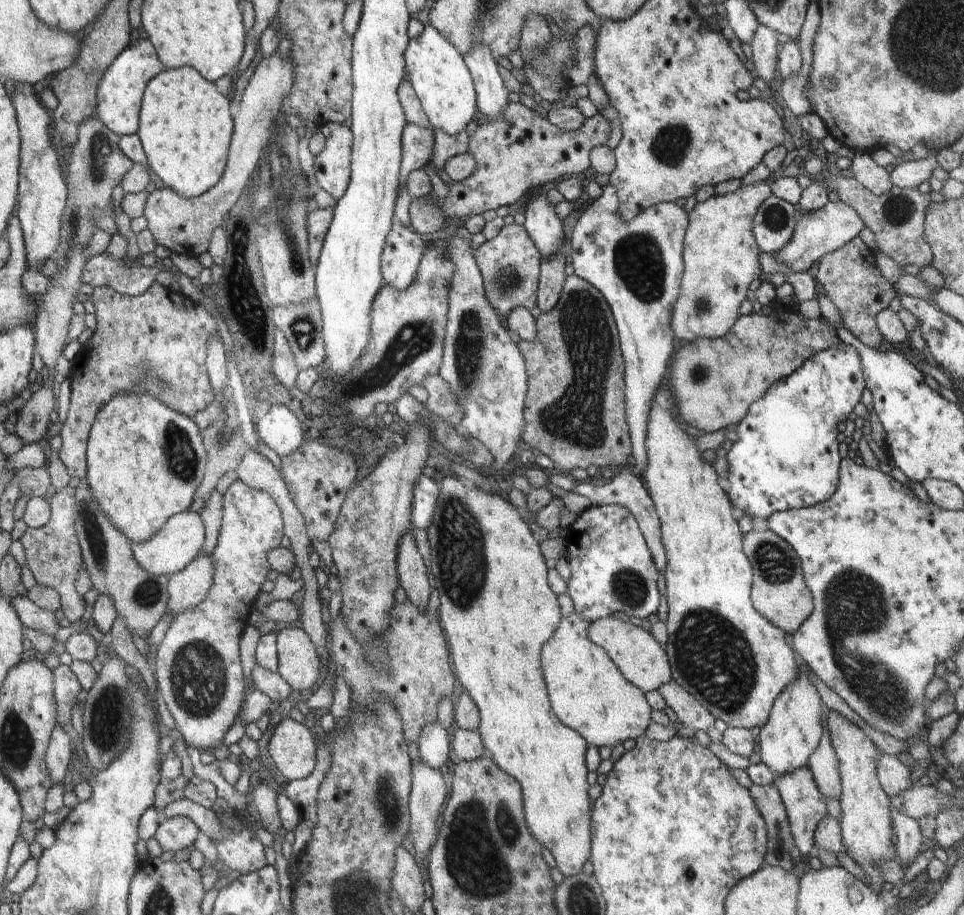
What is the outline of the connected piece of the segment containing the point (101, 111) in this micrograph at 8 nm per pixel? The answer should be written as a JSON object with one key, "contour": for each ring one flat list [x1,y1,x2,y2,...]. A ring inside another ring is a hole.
{"contour":[[131,39,127,49,112,62,98,83,97,117,119,137,136,135,146,85,165,69,156,49,148,39]]}

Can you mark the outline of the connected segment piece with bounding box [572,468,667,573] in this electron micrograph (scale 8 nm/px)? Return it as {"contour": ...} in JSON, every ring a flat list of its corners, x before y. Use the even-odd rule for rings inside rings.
{"contour":[[620,469,619,473,611,480,610,483,604,483,599,487,594,487,590,483,577,482,572,492,588,498,594,506,615,504,625,506,634,515,634,518,640,527,648,550,651,552,657,571,660,573,666,570,667,556,661,541,661,522,659,521,659,516,657,515,654,503,652,502,650,496,648,496,647,490,645,489,644,482,641,480,639,474,634,471,634,469]]}

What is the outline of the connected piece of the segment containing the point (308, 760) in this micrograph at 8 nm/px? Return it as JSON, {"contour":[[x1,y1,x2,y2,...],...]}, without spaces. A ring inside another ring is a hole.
{"contour":[[290,717,274,720,267,746,277,770,289,781,314,772,317,742,314,731,305,724]]}

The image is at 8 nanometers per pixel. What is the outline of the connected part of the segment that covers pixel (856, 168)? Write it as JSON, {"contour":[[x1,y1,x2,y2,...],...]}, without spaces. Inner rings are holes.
{"contour":[[855,152,850,170,861,186,867,188,877,197,886,194,893,187,889,173,874,162,871,153]]}

